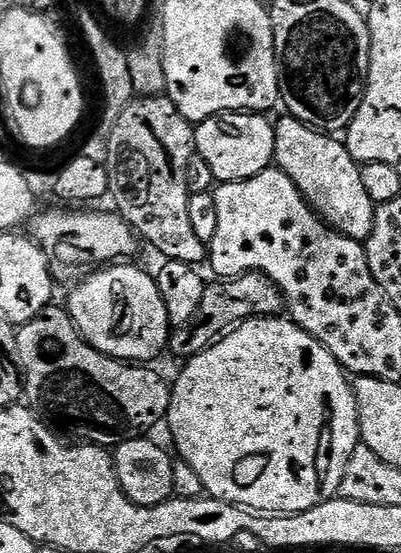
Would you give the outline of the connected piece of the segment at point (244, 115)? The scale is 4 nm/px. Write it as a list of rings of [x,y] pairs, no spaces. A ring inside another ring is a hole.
[[[223,112],[196,125],[193,133],[195,152],[207,166],[211,166],[214,181],[226,184],[255,178],[255,174],[274,163],[274,125],[265,119],[264,115],[251,112]]]

